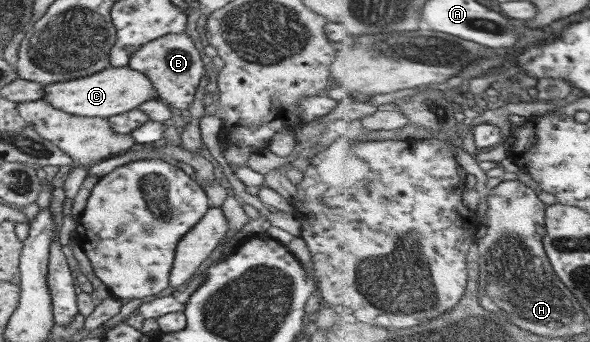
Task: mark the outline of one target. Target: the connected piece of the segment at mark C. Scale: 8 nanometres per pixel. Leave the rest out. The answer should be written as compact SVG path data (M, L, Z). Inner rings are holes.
M127 67L105 69L85 78L67 80L57 84L44 86L43 101L67 114L81 117L98 117L109 119L117 114L124 114L138 109L147 100L158 100L153 83L144 73Z

